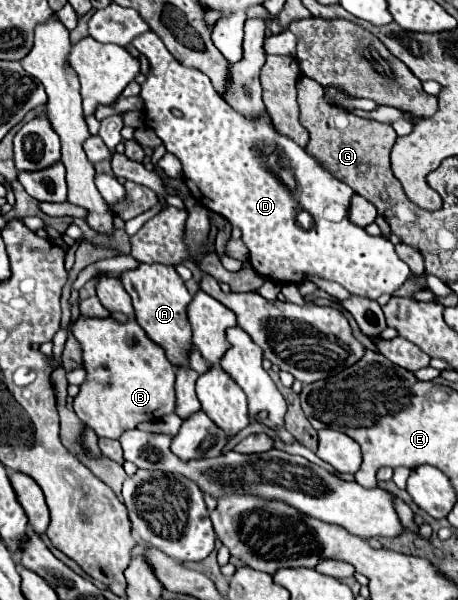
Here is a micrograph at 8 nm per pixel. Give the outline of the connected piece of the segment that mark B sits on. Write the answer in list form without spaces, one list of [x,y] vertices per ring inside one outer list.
[[[111,317],[77,319],[71,329],[83,347],[87,371],[87,381],[81,385],[73,409],[99,437],[119,439],[123,431],[133,429],[141,421],[157,421],[175,413],[175,369],[167,361],[163,347],[151,341],[135,321],[121,325]]]

